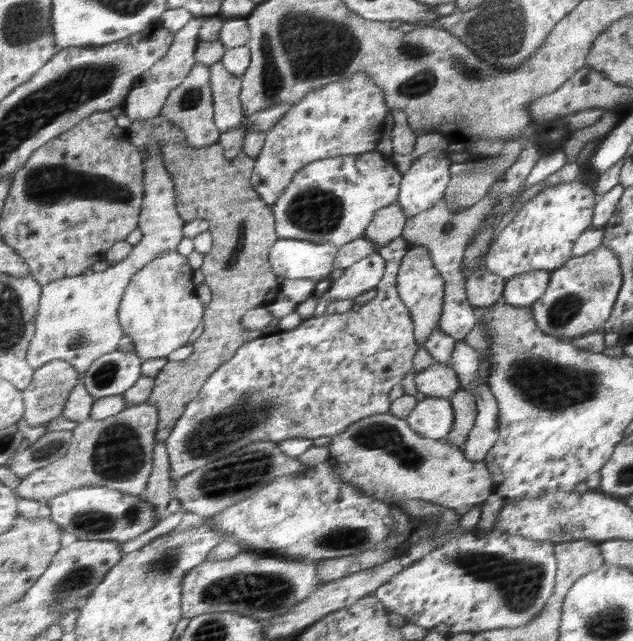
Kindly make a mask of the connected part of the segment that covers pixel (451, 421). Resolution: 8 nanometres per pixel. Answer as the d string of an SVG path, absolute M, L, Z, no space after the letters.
M426 397L405 419L417 433L440 440L455 426L455 409L450 399Z

